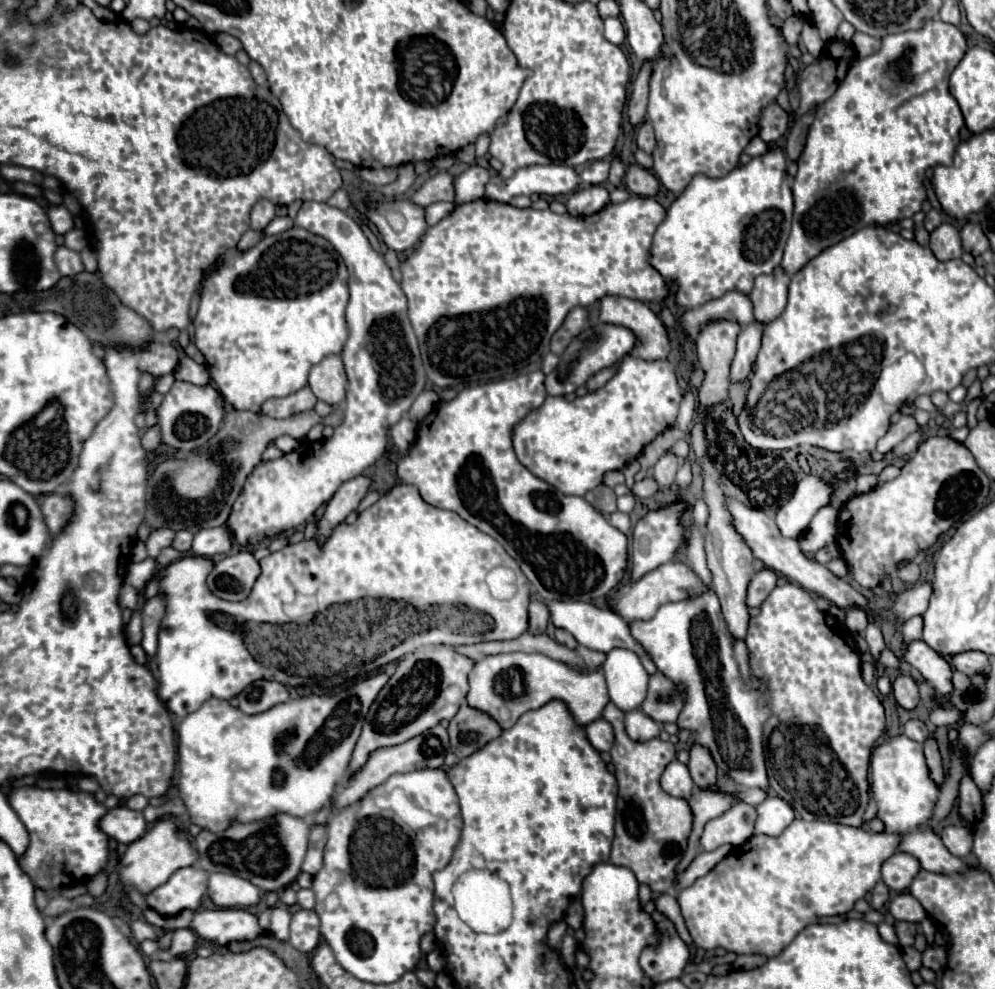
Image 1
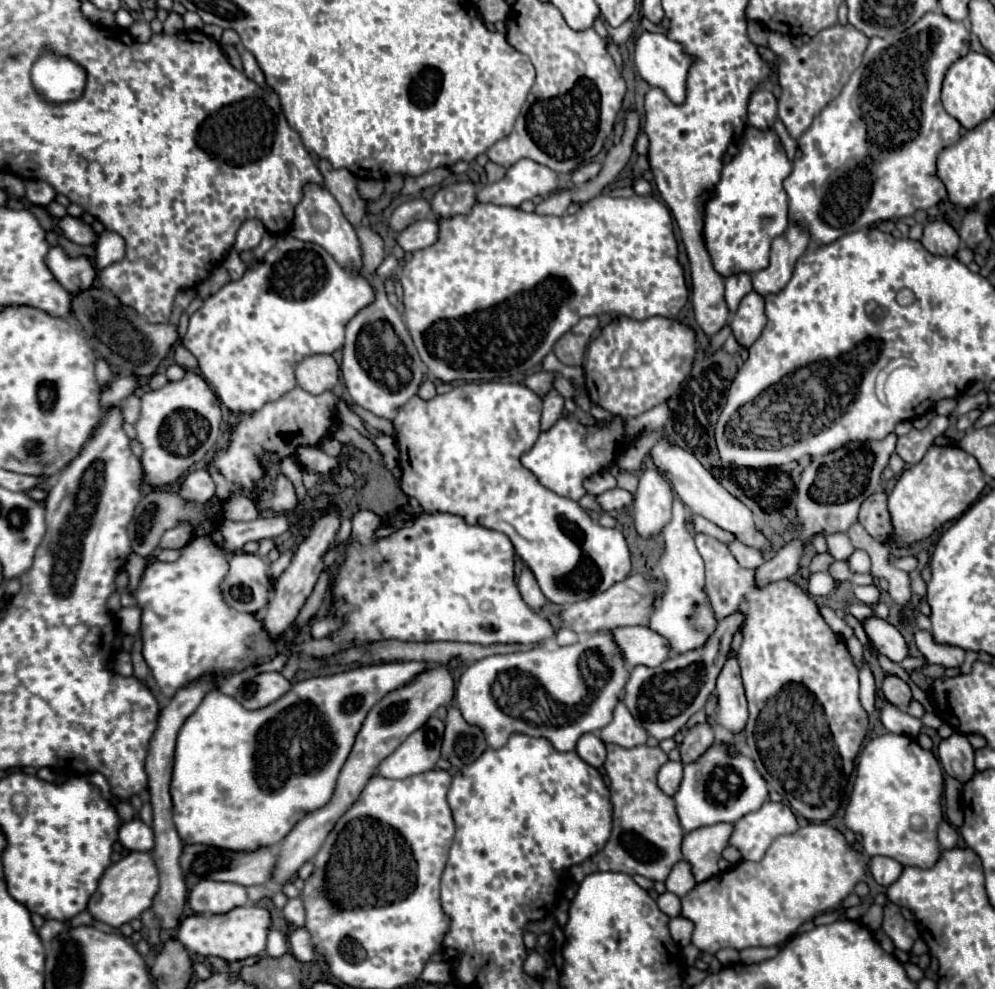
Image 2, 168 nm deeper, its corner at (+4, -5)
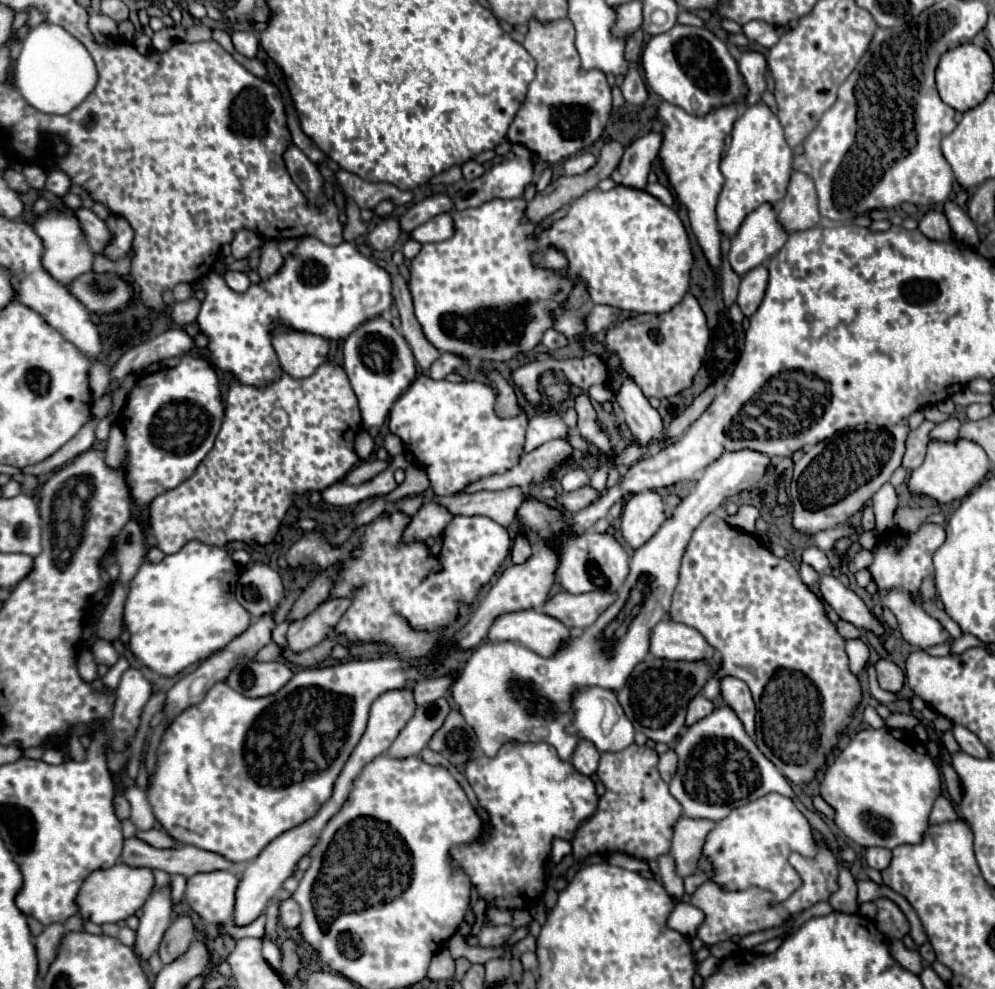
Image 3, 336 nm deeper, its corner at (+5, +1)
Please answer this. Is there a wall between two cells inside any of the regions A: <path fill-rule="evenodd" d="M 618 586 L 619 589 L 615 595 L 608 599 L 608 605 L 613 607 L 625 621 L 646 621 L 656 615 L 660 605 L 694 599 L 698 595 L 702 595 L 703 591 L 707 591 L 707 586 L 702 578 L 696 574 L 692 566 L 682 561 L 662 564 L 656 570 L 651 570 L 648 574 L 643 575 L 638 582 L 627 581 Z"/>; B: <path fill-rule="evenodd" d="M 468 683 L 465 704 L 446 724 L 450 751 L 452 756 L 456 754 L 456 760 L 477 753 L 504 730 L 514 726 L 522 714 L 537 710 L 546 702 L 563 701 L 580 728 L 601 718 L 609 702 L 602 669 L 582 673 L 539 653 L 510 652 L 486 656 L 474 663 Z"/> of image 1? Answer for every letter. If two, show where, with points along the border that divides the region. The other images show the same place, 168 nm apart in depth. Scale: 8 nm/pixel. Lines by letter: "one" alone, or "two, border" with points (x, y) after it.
A: one
B: two, border (465, 703), (485, 711), (501, 727), (502, 731)

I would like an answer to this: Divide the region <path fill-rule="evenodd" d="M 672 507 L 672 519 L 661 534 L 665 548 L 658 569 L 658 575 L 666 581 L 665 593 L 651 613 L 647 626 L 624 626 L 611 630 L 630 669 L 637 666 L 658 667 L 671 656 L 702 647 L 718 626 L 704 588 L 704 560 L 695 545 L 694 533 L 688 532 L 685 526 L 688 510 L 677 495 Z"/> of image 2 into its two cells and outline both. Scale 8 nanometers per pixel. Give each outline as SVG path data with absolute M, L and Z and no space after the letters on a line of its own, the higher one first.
M677 495L672 507L672 519L661 534L665 548L658 569L658 575L666 581L666 589L651 613L647 627L667 639L671 645L670 656L675 656L702 647L715 634L718 622L704 588L704 560L695 545L694 533L688 532L685 526L688 510Z
M624 626L611 630L627 666L658 667L670 656L671 645L666 638L647 626Z

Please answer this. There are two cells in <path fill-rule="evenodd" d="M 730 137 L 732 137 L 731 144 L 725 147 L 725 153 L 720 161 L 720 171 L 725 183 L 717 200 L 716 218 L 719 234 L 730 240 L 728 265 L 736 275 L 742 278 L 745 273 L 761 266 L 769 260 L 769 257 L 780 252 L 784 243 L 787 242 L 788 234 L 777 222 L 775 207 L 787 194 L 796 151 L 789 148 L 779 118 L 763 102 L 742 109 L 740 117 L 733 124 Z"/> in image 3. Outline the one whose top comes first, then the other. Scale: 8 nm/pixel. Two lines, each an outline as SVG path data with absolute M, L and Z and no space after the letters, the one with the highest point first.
M763 102L743 108L730 132L731 144L725 147L720 171L725 179L716 206L719 234L732 240L745 219L763 204L778 206L787 194L795 149L789 148L783 126Z
M763 204L758 209L754 209L741 225L739 233L730 240L730 248L728 250L728 265L730 269L740 278L745 273L759 267L769 257L775 256L783 248L784 243L787 242L788 234L781 224L777 222L776 210L774 206Z

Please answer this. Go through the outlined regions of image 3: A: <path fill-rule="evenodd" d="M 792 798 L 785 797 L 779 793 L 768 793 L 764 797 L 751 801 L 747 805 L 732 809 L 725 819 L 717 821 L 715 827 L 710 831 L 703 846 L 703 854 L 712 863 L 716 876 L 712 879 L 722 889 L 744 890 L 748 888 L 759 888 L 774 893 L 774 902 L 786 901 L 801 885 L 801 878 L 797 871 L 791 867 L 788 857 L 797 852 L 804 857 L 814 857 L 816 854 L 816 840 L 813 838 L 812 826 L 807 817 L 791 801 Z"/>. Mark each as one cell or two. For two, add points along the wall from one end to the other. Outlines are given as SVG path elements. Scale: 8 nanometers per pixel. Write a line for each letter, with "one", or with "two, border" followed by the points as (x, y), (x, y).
A: one

